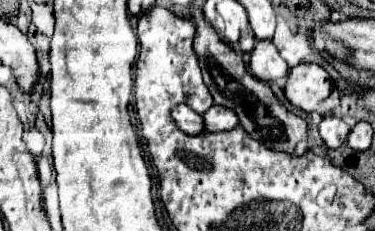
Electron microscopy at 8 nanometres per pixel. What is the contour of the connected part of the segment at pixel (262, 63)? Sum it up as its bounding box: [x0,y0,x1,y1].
[250,40,290,82]

